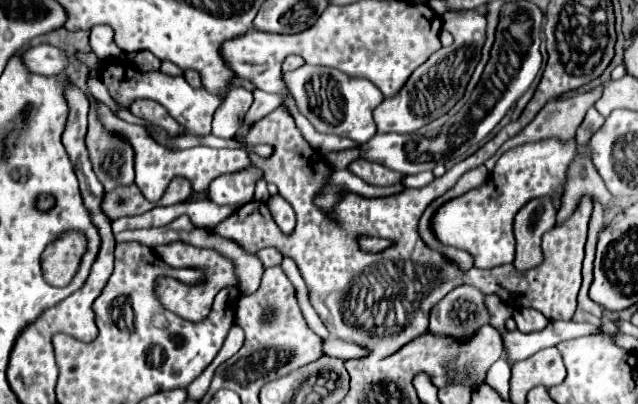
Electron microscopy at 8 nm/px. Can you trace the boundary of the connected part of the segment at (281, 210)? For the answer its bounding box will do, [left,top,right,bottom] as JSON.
[268,195,296,235]

